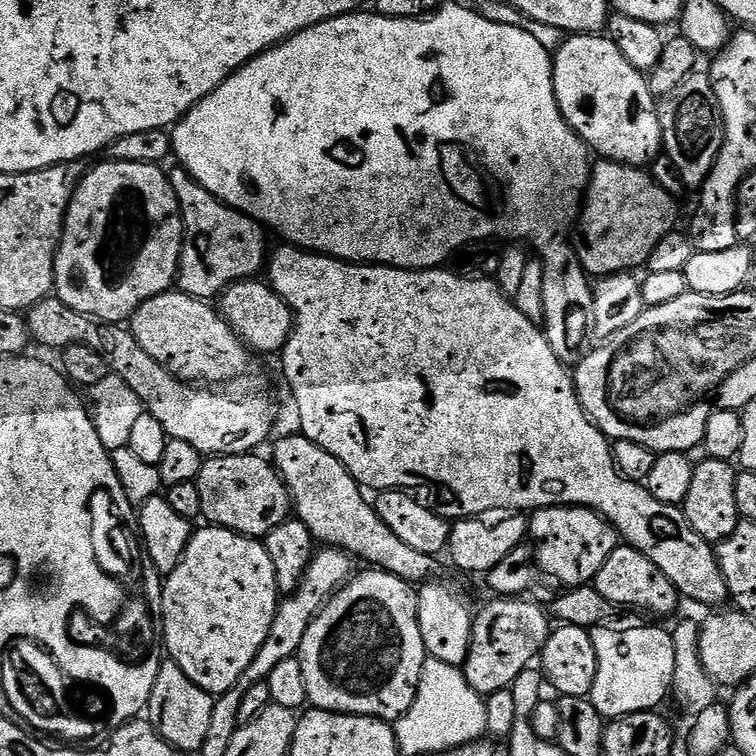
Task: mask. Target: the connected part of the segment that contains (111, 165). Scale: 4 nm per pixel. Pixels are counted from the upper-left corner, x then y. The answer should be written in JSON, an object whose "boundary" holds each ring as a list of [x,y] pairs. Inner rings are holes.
{"boundary":[[[105,159],[105,164],[97,168],[89,167],[80,177],[76,186],[76,193],[68,207],[68,217],[64,219],[64,234],[60,237],[60,247],[56,249],[56,283],[54,295],[66,302],[70,310],[78,310],[78,314],[93,316],[95,320],[102,320],[106,324],[124,324],[131,321],[133,314],[150,298],[169,291],[177,283],[180,270],[180,251],[184,241],[184,223],[180,217],[180,203],[172,189],[172,182],[167,171],[159,164],[143,164],[142,162],[126,162],[125,160]]]}

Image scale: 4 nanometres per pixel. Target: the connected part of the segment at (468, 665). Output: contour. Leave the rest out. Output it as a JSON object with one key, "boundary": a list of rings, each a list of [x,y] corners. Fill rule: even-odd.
{"boundary":[[[492,598],[481,612],[479,609],[475,617],[472,629],[472,651],[468,653],[468,660],[462,666],[462,671],[466,682],[470,682],[472,689],[482,697],[493,696],[498,690],[511,689],[518,674],[522,674],[522,670],[526,670],[546,646],[548,636],[554,627],[553,617],[545,605],[543,608],[542,605],[528,599],[532,598]]]}

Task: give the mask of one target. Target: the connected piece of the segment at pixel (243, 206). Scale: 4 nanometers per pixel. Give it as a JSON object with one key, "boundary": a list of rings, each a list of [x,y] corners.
{"boundary":[[[445,3],[435,14],[421,18],[419,20],[399,20],[398,18],[386,18],[379,14],[373,14],[368,10],[357,10],[349,12],[347,16],[339,16],[338,18],[330,18],[323,20],[314,25],[313,28],[302,30],[298,34],[294,34],[289,40],[283,40],[281,44],[275,44],[270,50],[266,50],[260,56],[256,56],[250,62],[246,62],[237,70],[233,76],[228,76],[226,82],[222,82],[222,86],[218,86],[206,98],[202,98],[202,102],[198,102],[189,111],[187,116],[171,129],[172,148],[175,159],[179,167],[185,168],[188,173],[195,178],[198,183],[206,190],[210,190],[210,194],[214,194],[221,200],[222,203],[228,204],[234,210],[245,212],[251,220],[255,220],[257,224],[263,226],[269,233],[277,232],[281,236],[281,241],[287,242],[289,245],[305,249],[317,254],[325,256],[334,256],[338,260],[347,260],[353,264],[375,264],[377,266],[387,266],[390,268],[411,268],[419,270],[421,268],[435,268],[443,265],[444,259],[451,252],[456,252],[463,249],[465,246],[472,243],[473,240],[492,240],[500,238],[496,236],[509,236],[509,241],[523,242],[525,245],[533,244],[536,247],[535,255],[539,257],[544,266],[544,286],[550,293],[550,324],[552,320],[552,329],[547,329],[546,335],[550,346],[554,350],[554,354],[558,354],[558,358],[565,362],[576,362],[581,359],[582,352],[579,348],[588,340],[588,332],[593,331],[594,325],[592,315],[594,314],[594,294],[592,293],[593,285],[590,283],[590,277],[584,271],[582,262],[578,258],[573,241],[570,239],[570,228],[568,232],[568,223],[573,223],[574,217],[577,215],[578,209],[581,207],[582,201],[587,193],[588,185],[592,179],[593,161],[588,160],[590,157],[590,149],[579,134],[572,129],[566,122],[566,118],[560,113],[560,107],[556,101],[554,94],[554,82],[552,81],[552,61],[553,57],[550,52],[544,49],[544,44],[538,37],[528,28],[519,28],[518,26],[506,26],[502,22],[490,22],[486,17],[481,16],[479,11],[468,8],[463,8],[460,4]]]}

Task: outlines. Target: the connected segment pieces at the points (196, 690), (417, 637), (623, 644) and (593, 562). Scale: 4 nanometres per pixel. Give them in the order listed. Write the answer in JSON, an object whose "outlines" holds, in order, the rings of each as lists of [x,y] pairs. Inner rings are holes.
{"outlines":[[[[168,658],[160,664],[158,678],[154,678],[154,690],[148,699],[146,716],[156,733],[177,753],[196,754],[202,742],[206,742],[206,729],[210,727],[213,703],[212,693],[190,682],[190,678],[186,678],[186,674],[182,674],[177,664]]],[[[366,570],[336,592],[318,618],[310,622],[298,659],[306,678],[308,704],[327,712],[347,712],[350,716],[374,716],[395,722],[410,710],[416,697],[422,666],[426,659],[422,630],[418,622],[418,596],[413,585],[389,572]]],[[[612,627],[591,629],[594,650],[598,654],[598,674],[590,693],[592,705],[605,718],[659,709],[659,704],[669,699],[675,672],[671,631],[663,632],[660,628],[624,628],[619,632]]],[[[538,508],[530,516],[530,540],[539,571],[568,588],[592,584],[602,562],[618,547],[618,533],[599,512],[588,508]]]]}

